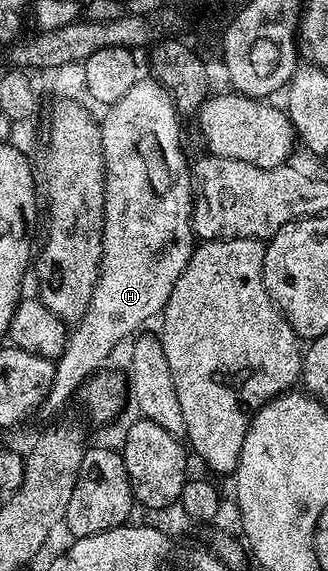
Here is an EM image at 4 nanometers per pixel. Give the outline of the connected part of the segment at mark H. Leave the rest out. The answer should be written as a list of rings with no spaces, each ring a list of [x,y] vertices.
[[[140,78],[127,93],[106,108],[101,115],[99,133],[103,150],[103,262],[99,280],[95,282],[87,311],[70,328],[67,344],[59,358],[54,360],[55,376],[49,393],[43,398],[42,414],[55,415],[67,398],[74,396],[88,375],[97,371],[124,339],[130,340],[142,323],[162,312],[173,293],[173,285],[187,267],[193,250],[191,229],[191,172],[189,158],[179,140],[180,112],[175,110],[166,89],[154,78]]]

